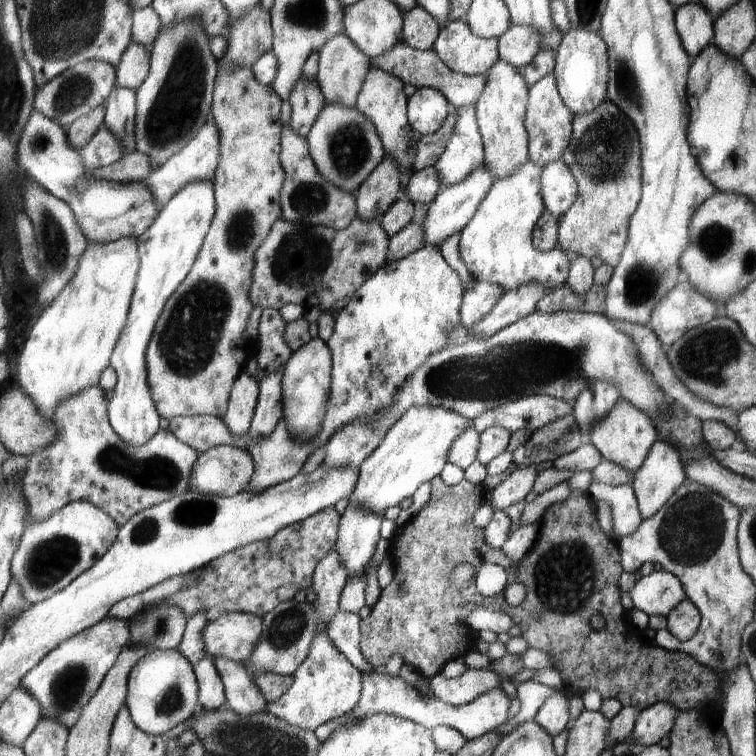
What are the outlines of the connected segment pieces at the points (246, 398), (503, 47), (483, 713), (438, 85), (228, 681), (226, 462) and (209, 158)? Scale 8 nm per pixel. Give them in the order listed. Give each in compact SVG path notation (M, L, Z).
M240 374L233 389L228 414L224 418L234 436L242 438L242 434L249 433L259 397L259 382L248 374Z
M514 26L497 40L502 62L508 62L521 71L540 51L540 34L530 26Z
M373 668L370 672L361 672L361 674L361 696L356 707L342 717L330 720L316 729L314 735L317 736L320 742L324 742L338 726L346 724L348 720L352 720L352 718L362 718L362 716L370 716L370 714L390 714L390 716L398 716L398 718L404 718L404 720L410 720L410 722L424 726L428 730L431 727L439 725L450 726L457 732L460 732L466 741L475 740L492 730L498 729L500 724L504 724L504 722L510 718L508 710L511 699L508 698L502 688L497 688L490 693L482 694L476 701L470 702L465 706L454 707L448 706L448 704L441 702L441 700L422 696L420 692L414 690L413 686L406 684L400 676L388 674L384 668Z
M398 42L396 46L386 54L372 59L372 67L388 71L396 75L404 84L411 84L416 88L431 87L438 90L448 100L449 104L456 109L462 106L475 106L478 98L482 96L482 90L486 86L485 75L469 76L455 72L436 55L433 49L417 50L410 47L408 43Z
M215 658L215 662L225 679L228 706L238 716L252 716L252 714L267 712L266 706L269 703L244 664L228 658Z
M236 444L216 446L199 456L190 488L204 494L236 496L254 475L253 458Z
M212 119L198 134L194 141L186 146L181 153L170 158L169 162L162 165L159 169L143 181L150 190L154 190L156 200L160 202L163 209L166 208L190 184L194 182L215 182L218 168L220 167L220 158L222 158L222 132L218 128L215 119Z

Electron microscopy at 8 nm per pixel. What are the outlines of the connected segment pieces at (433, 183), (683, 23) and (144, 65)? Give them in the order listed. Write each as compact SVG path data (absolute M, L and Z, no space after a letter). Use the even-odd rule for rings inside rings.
M435 167L411 171L408 179L404 195L418 208L429 206L442 188Z
M698 2L676 8L675 15L682 47L686 54L695 58L705 51L712 40L712 18L706 7Z
M133 41L122 64L117 68L117 86L130 88L136 92L142 88L142 83L148 80L152 71L151 54L152 52L144 44Z

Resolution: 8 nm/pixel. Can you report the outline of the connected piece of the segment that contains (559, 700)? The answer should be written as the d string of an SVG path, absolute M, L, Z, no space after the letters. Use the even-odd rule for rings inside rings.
M560 691L548 696L534 716L535 722L538 722L550 735L553 737L559 735L571 719L568 698Z

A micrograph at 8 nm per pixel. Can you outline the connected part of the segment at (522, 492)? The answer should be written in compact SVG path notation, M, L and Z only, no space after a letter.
M533 466L518 467L504 482L490 491L490 504L493 509L506 511L510 506L524 502L526 496L532 491L537 470Z

